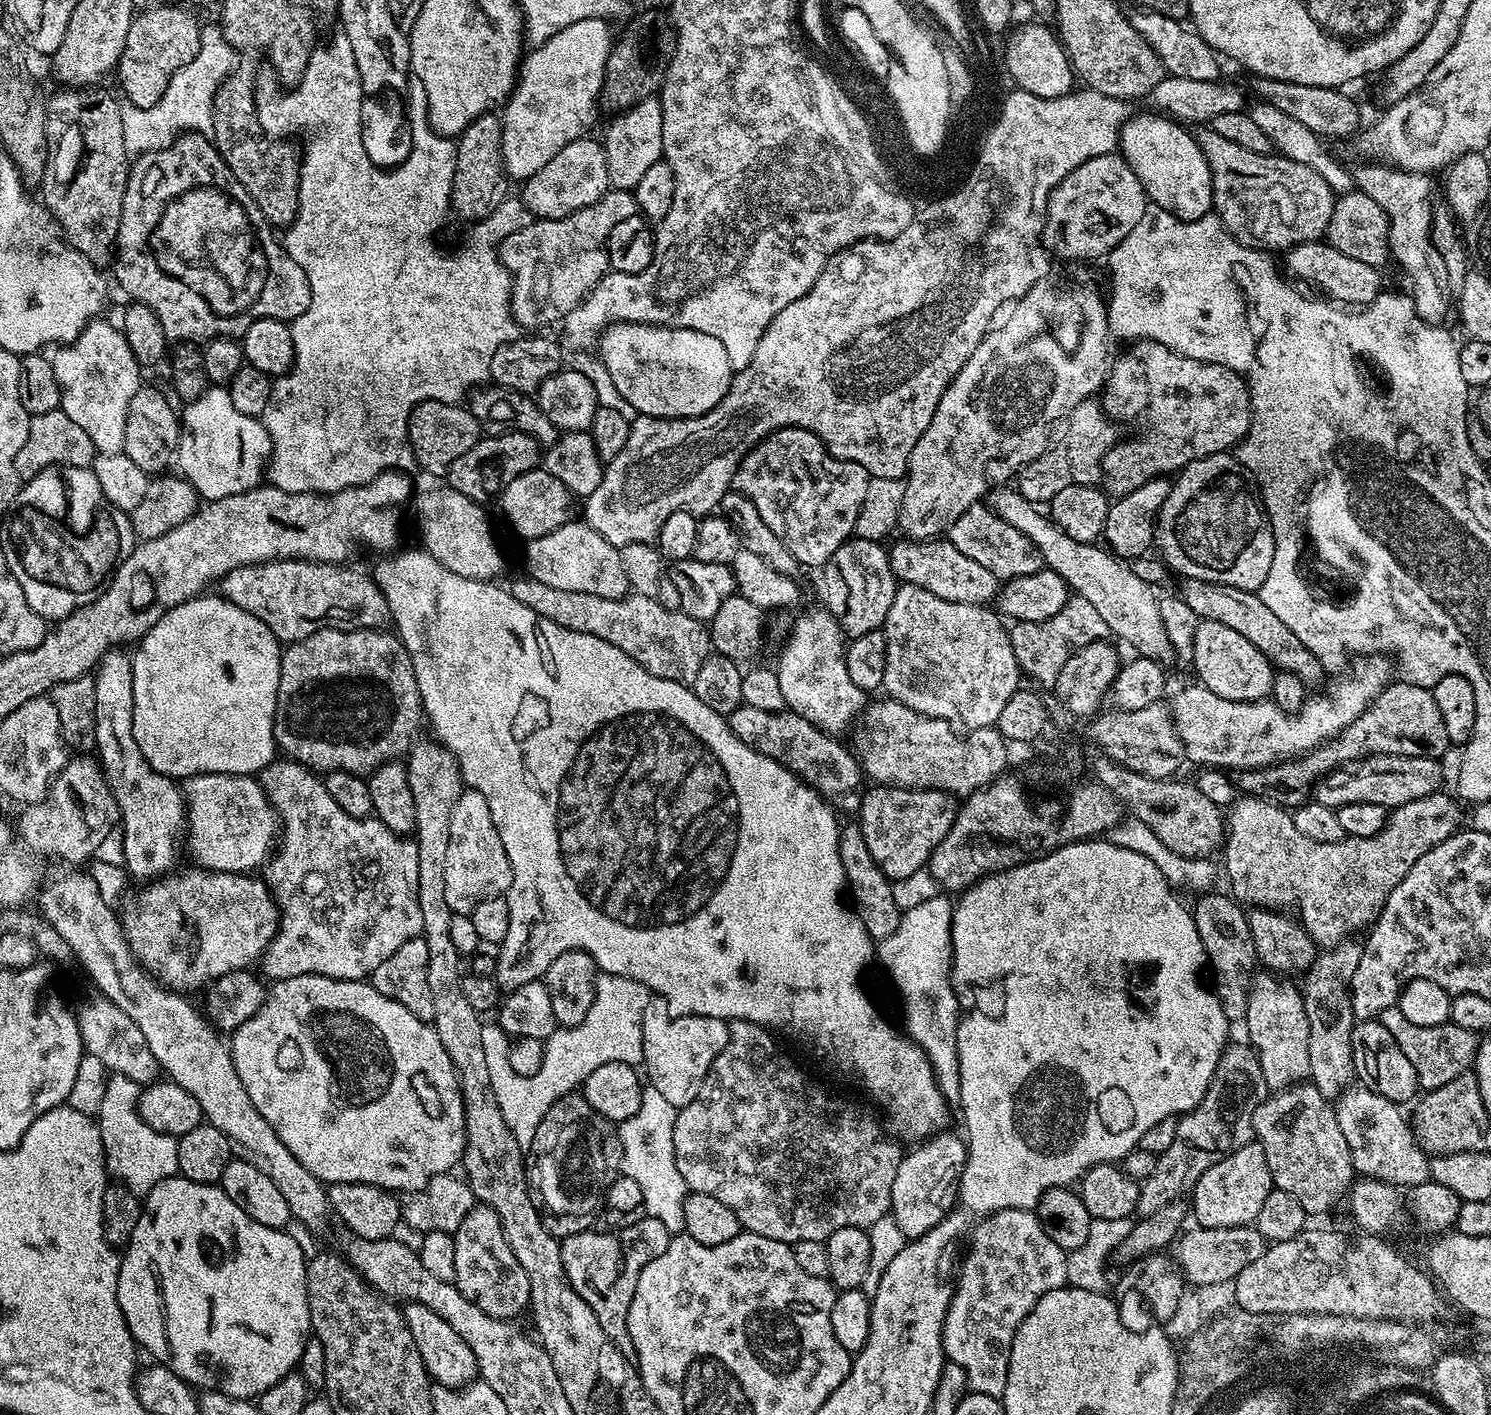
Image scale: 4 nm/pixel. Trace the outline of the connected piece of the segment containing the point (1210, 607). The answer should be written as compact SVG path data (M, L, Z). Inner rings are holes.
M1184 578L1179 582L1180 599L1186 602L1186 606L1190 606L1190 610L1194 610L1198 618L1230 626L1230 630L1242 634L1246 642L1258 646L1258 650L1262 650L1264 657L1277 669L1296 674L1307 686L1313 686L1323 678L1325 665L1322 661L1305 646L1298 634L1294 634L1294 630L1290 630L1290 626L1286 626L1286 622L1282 622L1282 618L1278 618L1278 614L1274 614L1274 610L1270 610L1270 606L1266 606L1266 602L1262 602L1259 594L1247 592L1238 586L1207 584L1205 580Z

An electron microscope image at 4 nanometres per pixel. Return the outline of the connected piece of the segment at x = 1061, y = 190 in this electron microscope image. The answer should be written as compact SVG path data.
M1109 154L1082 162L1048 196L1044 232L1040 242L1046 251L1060 260L1096 260L1108 253L1142 222L1142 214L1149 208L1138 174L1130 170L1123 156Z

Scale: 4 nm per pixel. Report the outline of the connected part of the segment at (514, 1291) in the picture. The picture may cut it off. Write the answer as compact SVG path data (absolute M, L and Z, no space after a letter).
M477 1203L470 1214L462 1220L462 1226L452 1233L454 1238L454 1283L457 1290L482 1314L490 1314L490 1318L498 1318L509 1322L515 1321L515 1316L520 1316L529 1311L530 1308L530 1278L526 1278L526 1270L522 1270L522 1262L514 1258L514 1250L510 1250L510 1242L506 1242L506 1234L502 1230L502 1222L498 1214L494 1214L492 1208Z

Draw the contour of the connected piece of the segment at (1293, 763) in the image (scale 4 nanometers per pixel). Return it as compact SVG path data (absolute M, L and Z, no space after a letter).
M1403 682L1389 683L1384 691L1379 692L1374 699L1362 710L1346 730L1342 730L1335 738L1317 748L1312 748L1302 756L1293 756L1290 760L1279 760L1265 768L1249 768L1235 773L1234 779L1241 793L1250 796L1263 796L1273 804L1279 804L1289 810L1295 810L1313 795L1318 780L1338 768L1351 766L1368 756L1434 756L1443 757L1443 752L1449 751L1450 745L1446 734L1446 722L1442 722L1442 713L1438 710L1438 702L1434 702L1432 689L1423 688L1417 684Z

